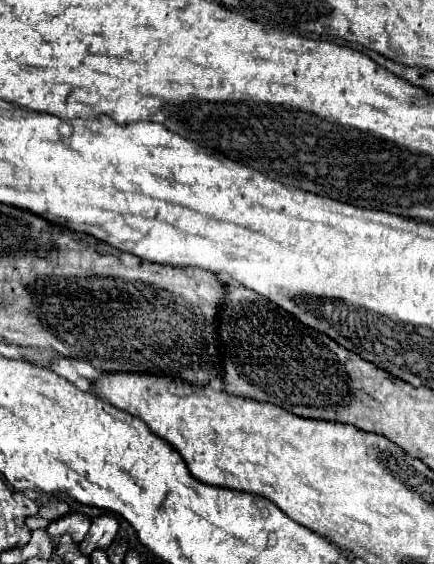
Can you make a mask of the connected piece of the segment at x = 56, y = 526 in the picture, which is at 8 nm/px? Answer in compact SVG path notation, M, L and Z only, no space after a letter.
M69 513L57 521L53 521L45 531L51 535L51 537L61 537L65 533L69 533L73 537L75 543L81 543L81 539L87 535L89 531L89 517L87 515L81 515L81 513Z

